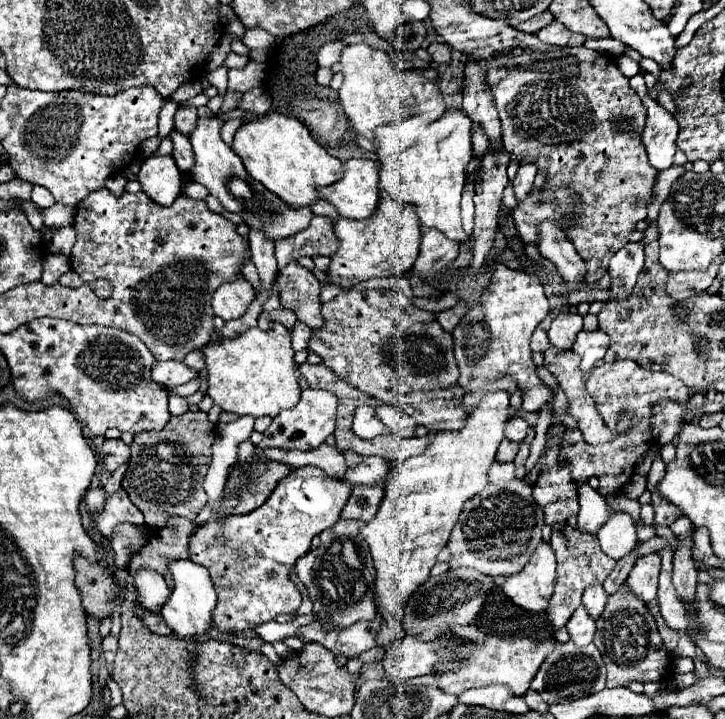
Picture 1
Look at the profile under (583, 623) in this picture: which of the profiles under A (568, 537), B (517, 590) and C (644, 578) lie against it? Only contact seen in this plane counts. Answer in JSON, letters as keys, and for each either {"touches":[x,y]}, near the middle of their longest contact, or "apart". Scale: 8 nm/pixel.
{"A":{"touches":[572,614]},"B":"apart","C":"apart"}

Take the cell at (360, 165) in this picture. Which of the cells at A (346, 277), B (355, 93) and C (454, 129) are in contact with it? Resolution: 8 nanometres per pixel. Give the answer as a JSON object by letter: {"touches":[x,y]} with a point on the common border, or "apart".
{"A":{"touches":[364,219]},"B":"apart","C":{"touches":[378,175]}}

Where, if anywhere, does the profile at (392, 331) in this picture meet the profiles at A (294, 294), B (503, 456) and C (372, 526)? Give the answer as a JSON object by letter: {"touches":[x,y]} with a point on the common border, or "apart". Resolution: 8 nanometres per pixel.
{"A":{"touches":[322,317]},"B":"apart","C":{"touches":[452,431]}}

